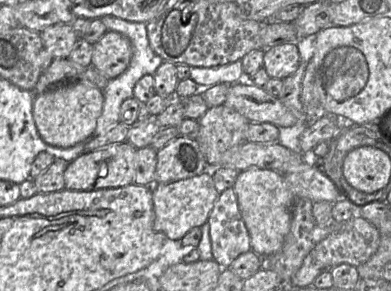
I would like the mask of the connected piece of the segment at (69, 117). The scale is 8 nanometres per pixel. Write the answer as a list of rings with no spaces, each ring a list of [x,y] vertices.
[[[86,80],[63,83],[35,95],[33,118],[38,134],[46,144],[58,148],[69,148],[83,140],[89,141],[93,138],[103,103],[103,90]]]

